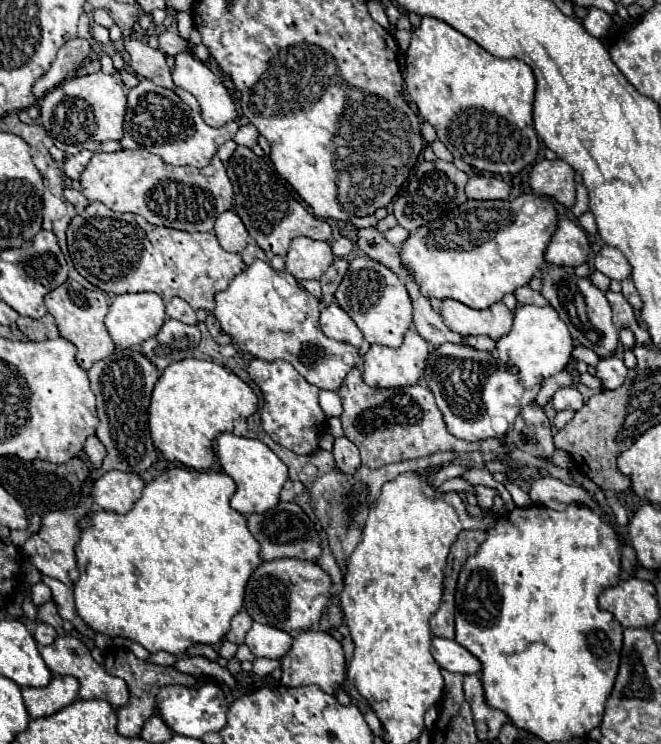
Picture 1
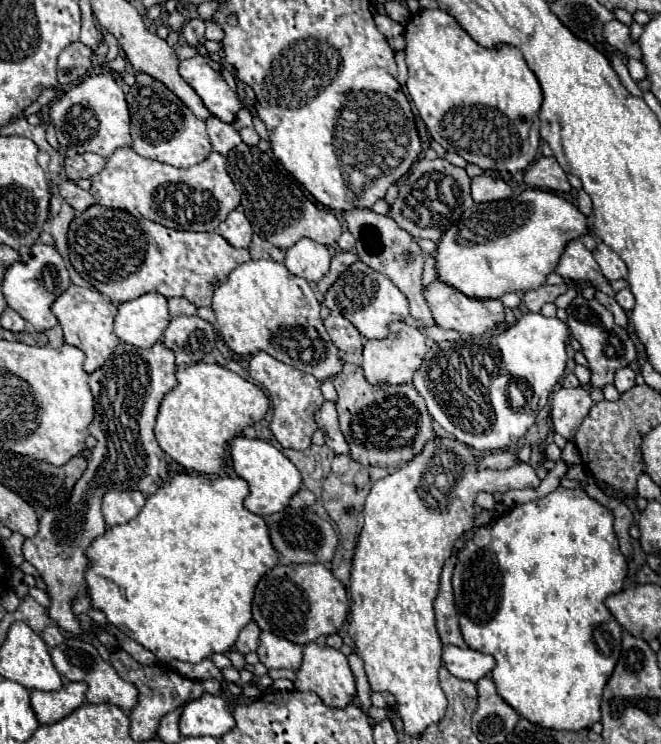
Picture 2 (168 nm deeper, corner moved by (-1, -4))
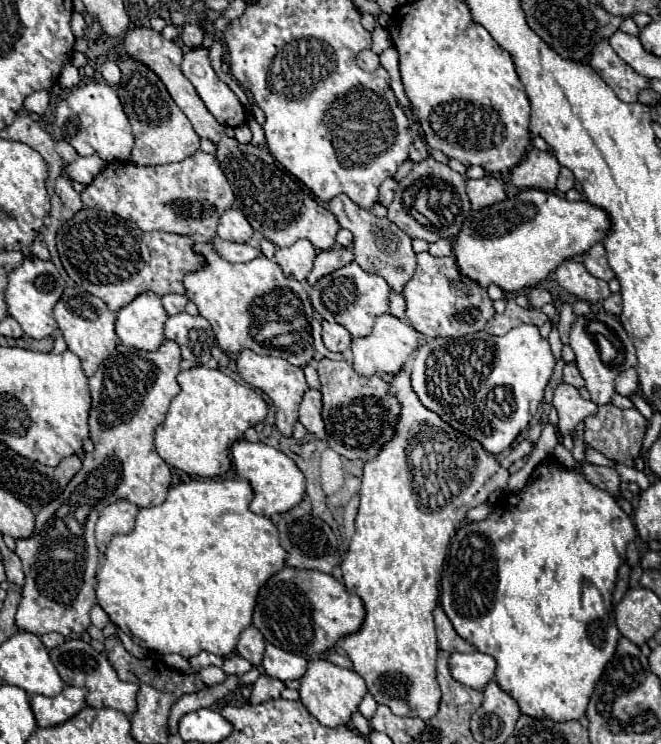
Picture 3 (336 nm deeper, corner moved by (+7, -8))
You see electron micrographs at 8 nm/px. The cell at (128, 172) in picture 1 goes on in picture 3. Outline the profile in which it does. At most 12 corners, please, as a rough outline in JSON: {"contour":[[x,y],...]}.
{"contour":[[215,155],[113,161],[83,205],[209,241],[233,205]]}

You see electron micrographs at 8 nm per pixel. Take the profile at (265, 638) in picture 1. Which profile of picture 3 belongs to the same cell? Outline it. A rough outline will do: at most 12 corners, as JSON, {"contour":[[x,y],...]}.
{"contour":[[267,643],[261,667],[279,681],[303,677],[307,661]]}

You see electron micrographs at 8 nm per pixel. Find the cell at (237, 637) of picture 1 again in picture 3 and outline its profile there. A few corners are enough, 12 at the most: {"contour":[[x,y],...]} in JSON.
{"contour":[[251,625],[237,643],[237,653],[261,665],[265,639]]}

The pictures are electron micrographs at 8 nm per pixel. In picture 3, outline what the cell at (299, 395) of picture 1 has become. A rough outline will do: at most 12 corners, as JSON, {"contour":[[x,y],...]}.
{"contour":[[239,353],[237,371],[275,405],[291,437],[309,389],[303,371],[279,357]]}

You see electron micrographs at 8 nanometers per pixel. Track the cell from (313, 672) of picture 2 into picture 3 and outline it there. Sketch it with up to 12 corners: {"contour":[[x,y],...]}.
{"contour":[[311,659],[301,703],[321,725],[347,725],[367,693],[355,671]]}

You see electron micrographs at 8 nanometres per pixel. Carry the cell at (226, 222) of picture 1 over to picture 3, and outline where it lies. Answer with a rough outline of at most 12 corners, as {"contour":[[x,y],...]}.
{"contour":[[237,209],[219,219],[217,235],[225,241],[245,243],[253,229]]}

